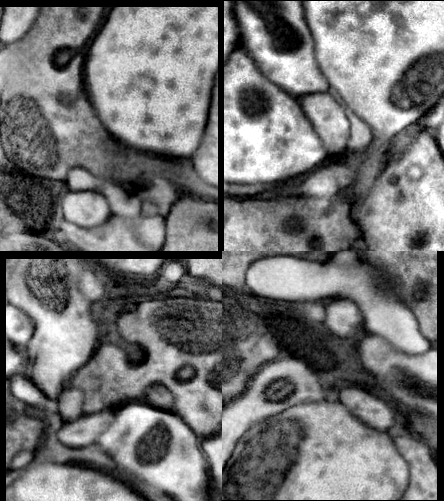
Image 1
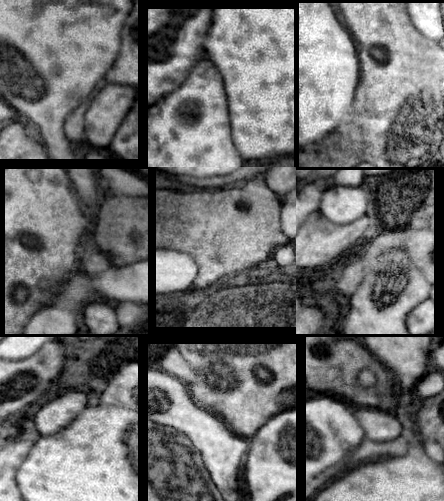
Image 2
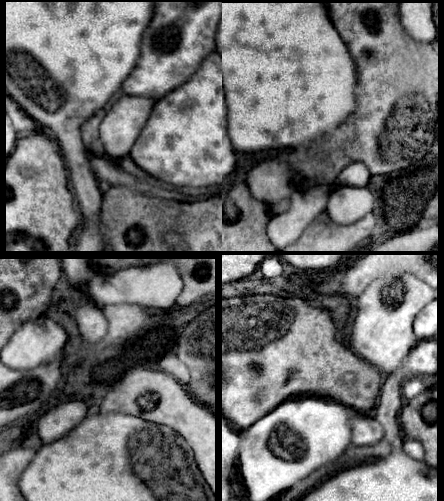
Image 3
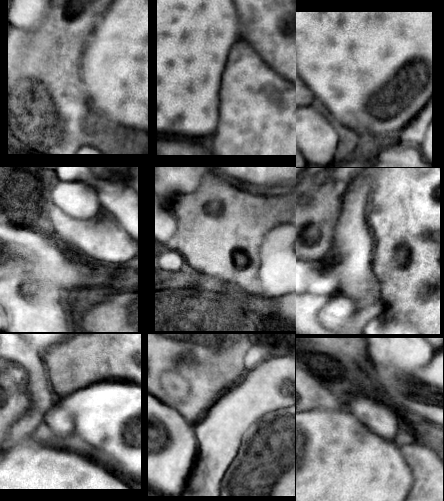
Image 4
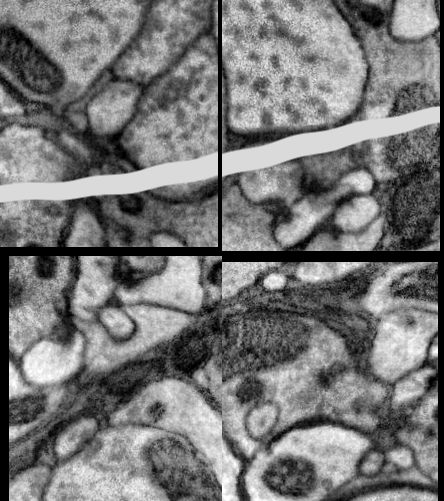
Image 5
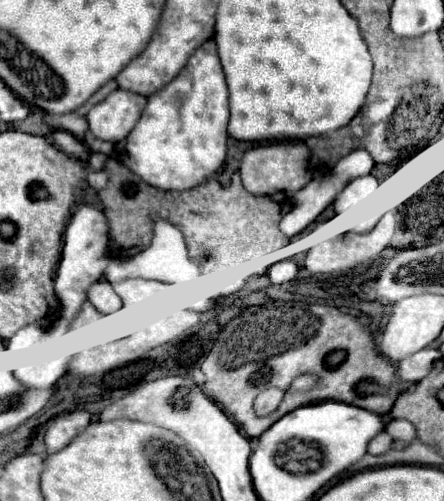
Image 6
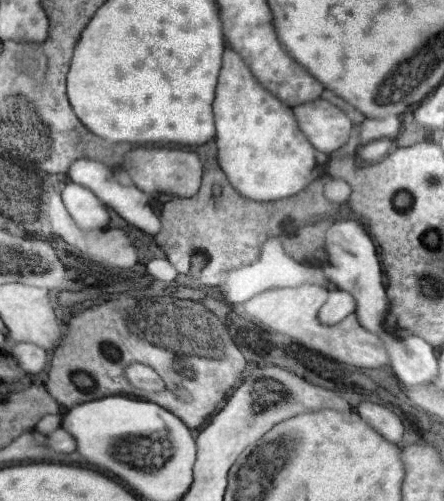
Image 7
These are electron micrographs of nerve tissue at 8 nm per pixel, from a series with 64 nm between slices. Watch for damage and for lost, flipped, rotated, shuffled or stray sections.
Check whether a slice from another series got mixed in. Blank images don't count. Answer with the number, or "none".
none

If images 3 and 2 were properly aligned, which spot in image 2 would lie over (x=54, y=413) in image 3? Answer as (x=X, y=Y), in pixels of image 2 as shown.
(x=52, y=407)

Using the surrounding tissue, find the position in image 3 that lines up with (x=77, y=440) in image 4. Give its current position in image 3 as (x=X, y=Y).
(x=350, y=456)

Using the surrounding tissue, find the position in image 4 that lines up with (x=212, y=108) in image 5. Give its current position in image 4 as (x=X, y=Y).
(x=234, y=113)

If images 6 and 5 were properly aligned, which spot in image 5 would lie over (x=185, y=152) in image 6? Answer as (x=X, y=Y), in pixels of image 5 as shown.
(x=182, y=145)

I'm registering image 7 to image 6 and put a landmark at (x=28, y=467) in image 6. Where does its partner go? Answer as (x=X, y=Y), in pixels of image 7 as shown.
(x=420, y=455)

